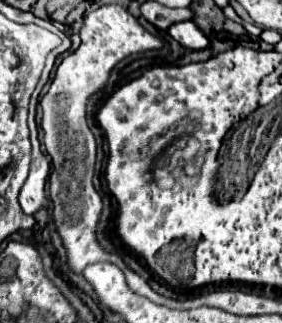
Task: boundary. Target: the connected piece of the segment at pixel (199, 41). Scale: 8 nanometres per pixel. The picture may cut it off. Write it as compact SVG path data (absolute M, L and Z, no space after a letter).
M191 20L171 24L171 28L167 28L167 34L187 50L201 50L201 48L209 46L207 36Z

